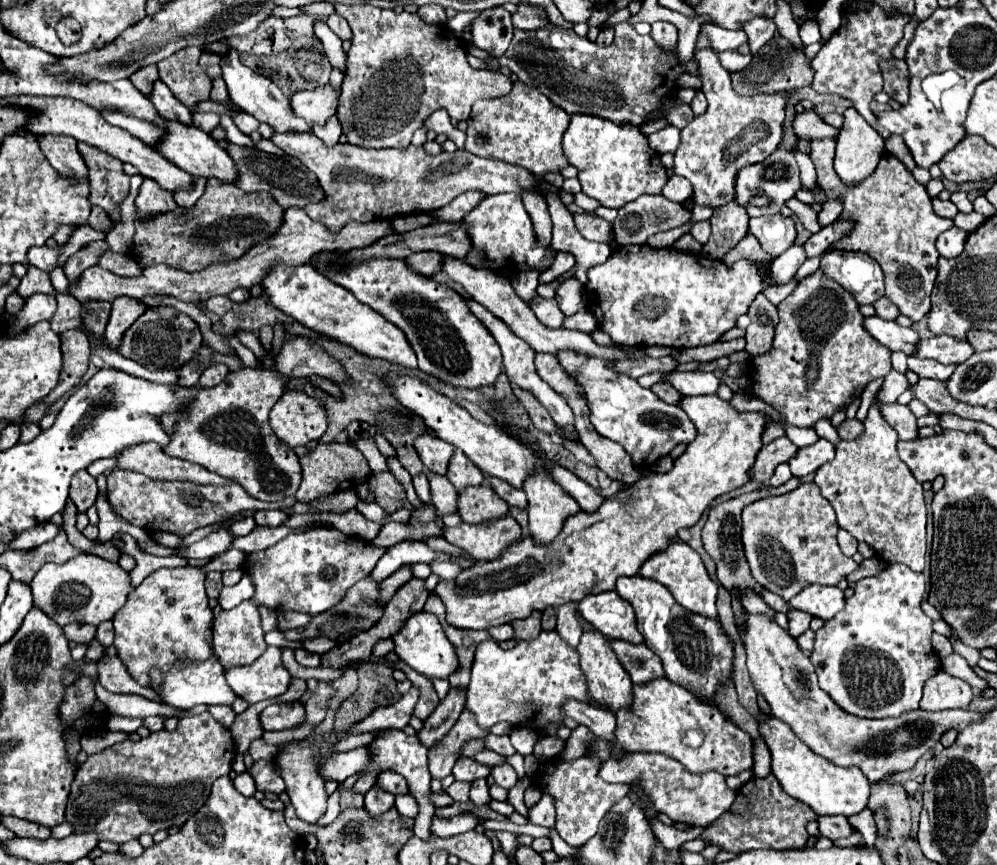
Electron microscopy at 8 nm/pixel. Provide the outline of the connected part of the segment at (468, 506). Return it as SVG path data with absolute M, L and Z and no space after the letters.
M482 484L476 488L466 488L458 498L458 514L468 524L484 524L508 516L510 506L496 496L496 492Z

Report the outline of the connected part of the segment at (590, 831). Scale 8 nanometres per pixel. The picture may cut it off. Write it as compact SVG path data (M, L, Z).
M578 758L578 760L560 760L560 768L554 774L546 774L542 782L538 782L538 788L552 794L556 800L556 830L566 840L566 844L578 848L588 838L594 836L598 830L600 820L606 816L606 812L616 804L620 798L626 796L628 786L626 784L608 784L598 776L600 760L592 758Z

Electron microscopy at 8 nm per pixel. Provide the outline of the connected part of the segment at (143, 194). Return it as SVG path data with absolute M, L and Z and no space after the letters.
M144 178L142 186L140 186L140 192L136 196L136 208L138 208L140 216L152 216L152 214L174 210L176 208L174 194L164 192L164 188L160 188L156 184L156 180Z

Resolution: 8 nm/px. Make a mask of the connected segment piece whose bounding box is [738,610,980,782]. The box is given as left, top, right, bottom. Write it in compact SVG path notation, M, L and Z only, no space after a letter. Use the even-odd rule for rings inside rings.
M744 610L744 628L738 630L748 654L748 670L758 694L766 698L772 714L786 722L792 732L816 754L828 762L850 768L856 766L870 782L878 782L894 772L910 770L930 748L936 746L942 732L954 728L964 730L980 712L970 710L942 710L942 712L904 712L898 718L860 718L844 712L826 692L820 690L812 660L804 654L798 642L766 614L752 614Z

